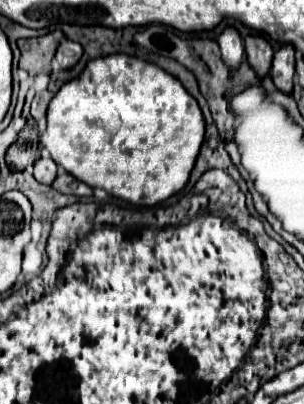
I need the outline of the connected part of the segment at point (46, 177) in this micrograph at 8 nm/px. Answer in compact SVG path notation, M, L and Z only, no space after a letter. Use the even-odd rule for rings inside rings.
M43 151L41 159L35 163L35 179L37 179L39 183L51 185L51 183L55 181L55 177L57 177L57 165L55 165L55 161L51 159L51 155Z

